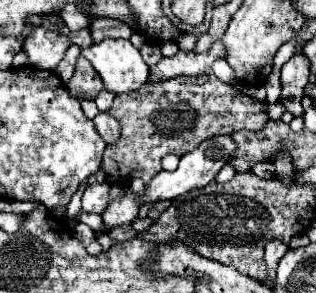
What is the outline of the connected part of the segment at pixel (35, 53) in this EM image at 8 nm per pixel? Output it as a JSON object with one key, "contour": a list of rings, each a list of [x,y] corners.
{"contour":[[[39,25],[25,39],[23,51],[27,53],[29,63],[35,69],[53,71],[59,65],[59,61],[63,59],[69,45],[77,45],[81,49],[91,47],[93,41],[91,41],[89,29],[81,29],[81,31],[71,33],[71,35],[57,35],[55,31],[49,31],[49,29]]]}

